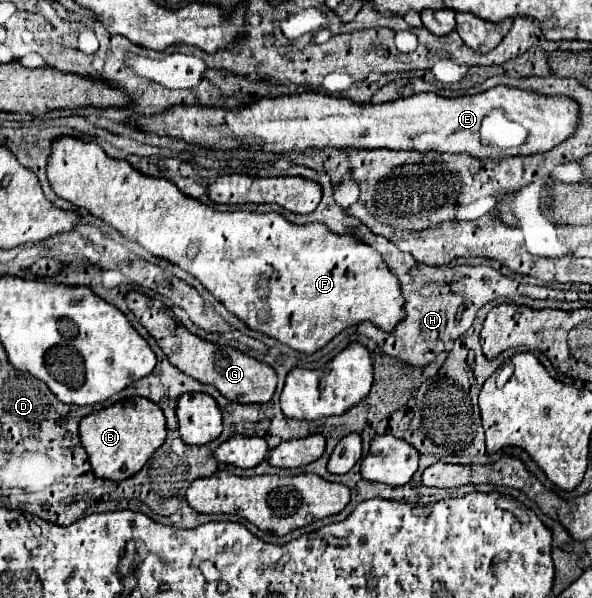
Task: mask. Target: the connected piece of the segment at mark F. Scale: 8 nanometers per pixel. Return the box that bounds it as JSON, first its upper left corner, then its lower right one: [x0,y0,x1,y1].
[47,136,405,354]

